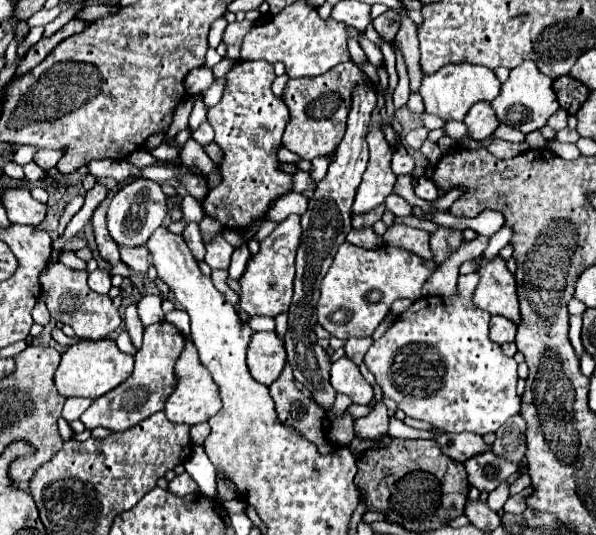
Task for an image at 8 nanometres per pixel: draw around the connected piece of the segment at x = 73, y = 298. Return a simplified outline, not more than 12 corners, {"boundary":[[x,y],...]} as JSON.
{"boundary":[[61,262],[39,274],[51,316],[79,338],[99,340],[121,324],[109,294],[87,270]]}

